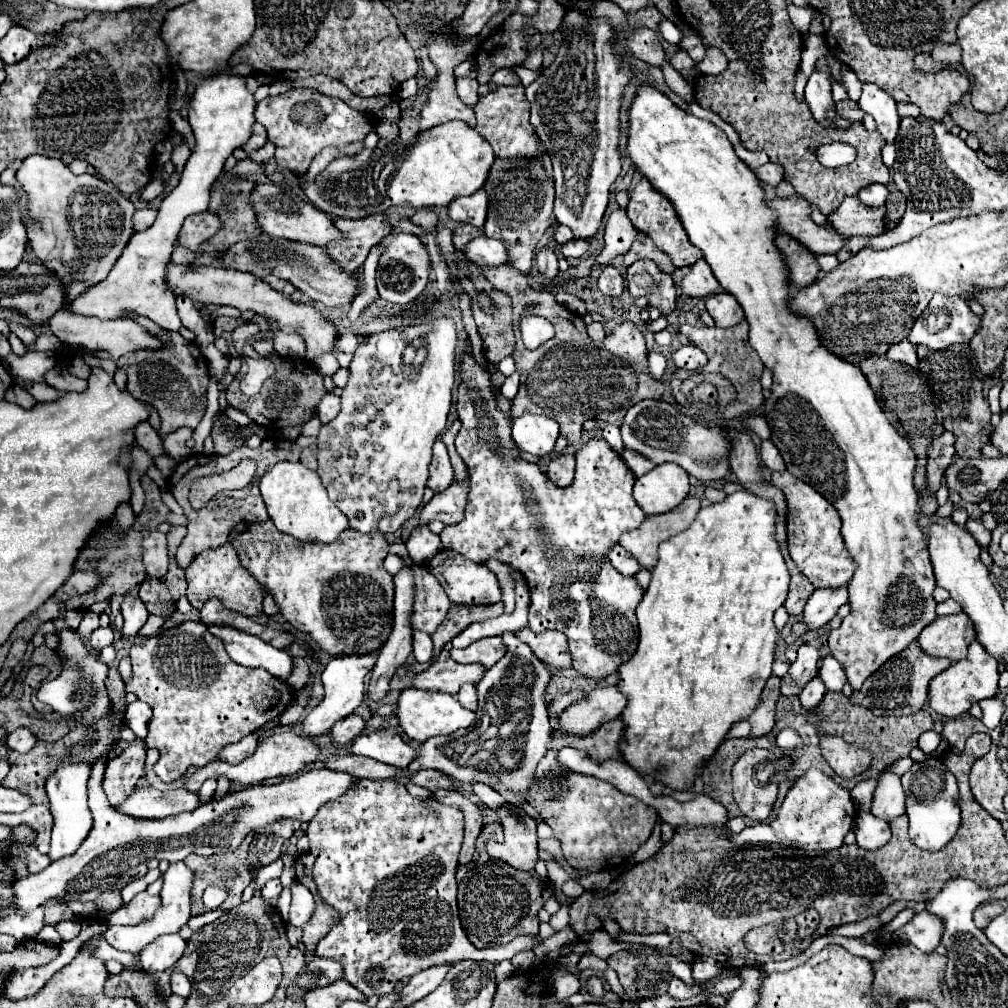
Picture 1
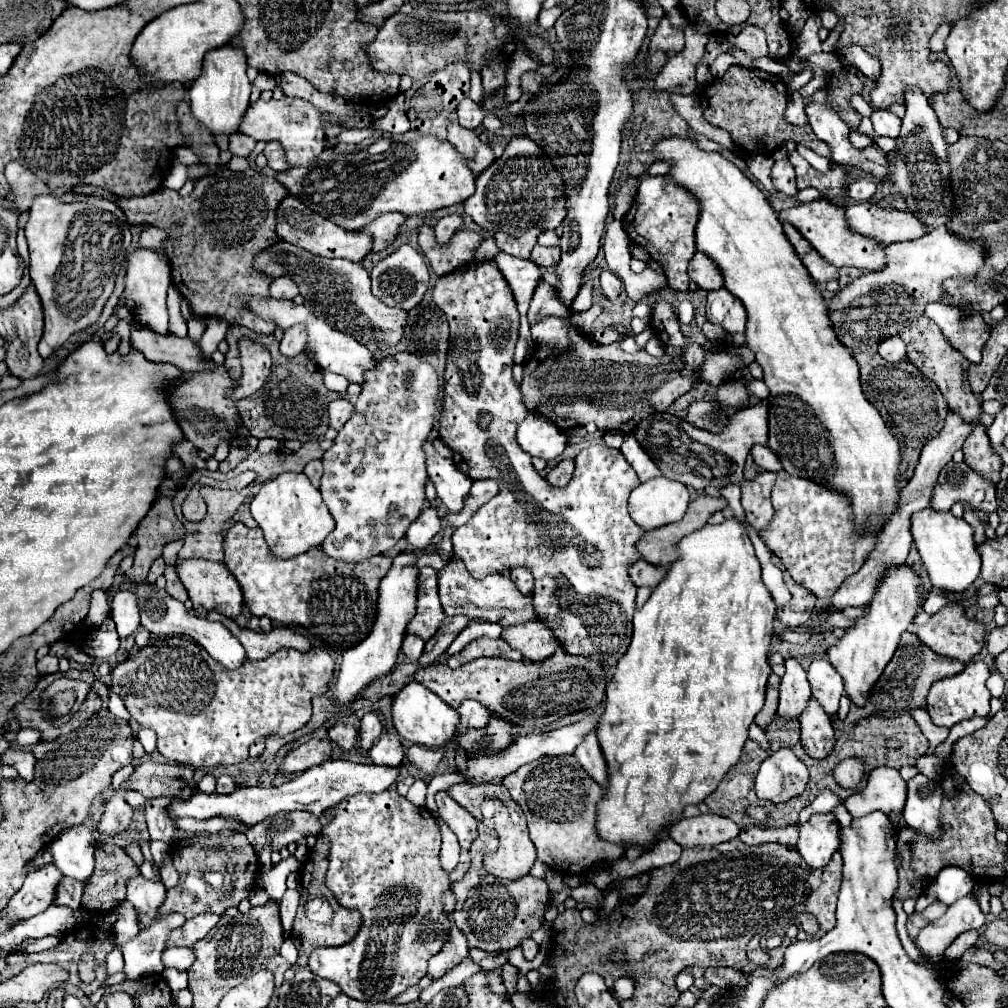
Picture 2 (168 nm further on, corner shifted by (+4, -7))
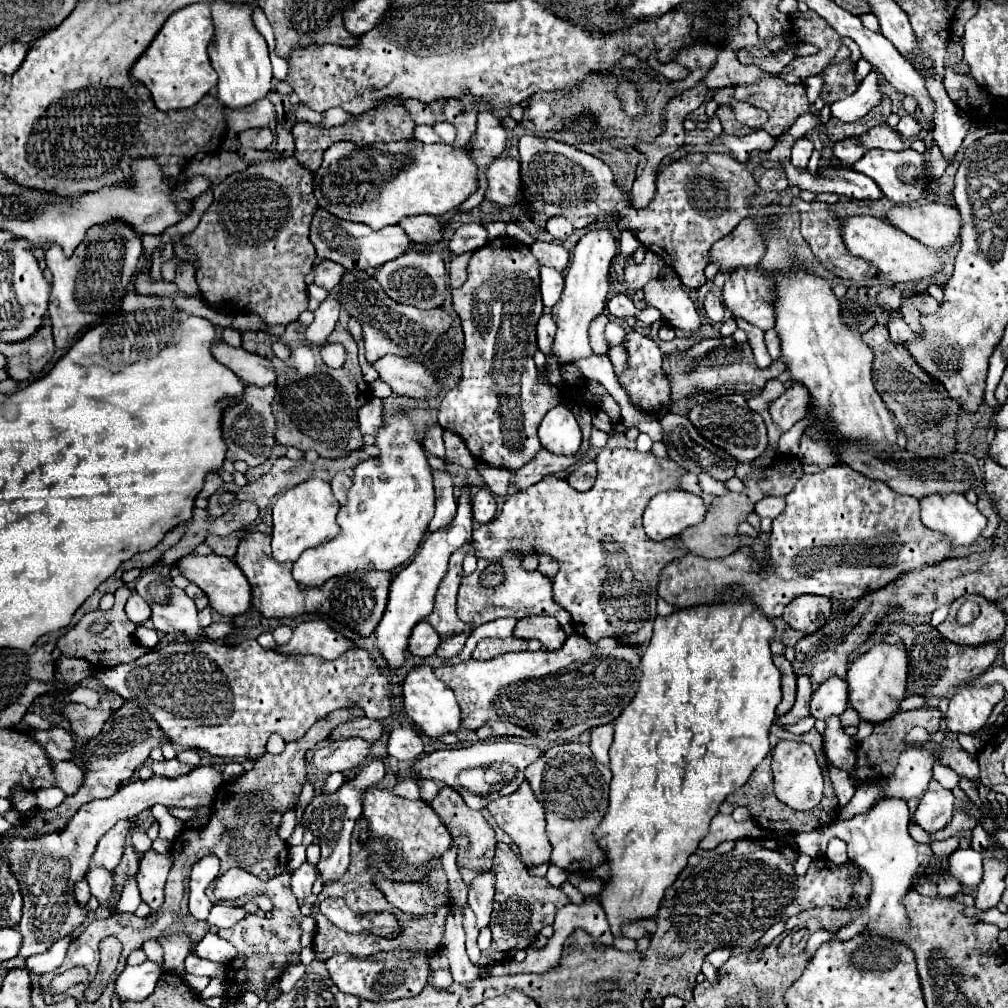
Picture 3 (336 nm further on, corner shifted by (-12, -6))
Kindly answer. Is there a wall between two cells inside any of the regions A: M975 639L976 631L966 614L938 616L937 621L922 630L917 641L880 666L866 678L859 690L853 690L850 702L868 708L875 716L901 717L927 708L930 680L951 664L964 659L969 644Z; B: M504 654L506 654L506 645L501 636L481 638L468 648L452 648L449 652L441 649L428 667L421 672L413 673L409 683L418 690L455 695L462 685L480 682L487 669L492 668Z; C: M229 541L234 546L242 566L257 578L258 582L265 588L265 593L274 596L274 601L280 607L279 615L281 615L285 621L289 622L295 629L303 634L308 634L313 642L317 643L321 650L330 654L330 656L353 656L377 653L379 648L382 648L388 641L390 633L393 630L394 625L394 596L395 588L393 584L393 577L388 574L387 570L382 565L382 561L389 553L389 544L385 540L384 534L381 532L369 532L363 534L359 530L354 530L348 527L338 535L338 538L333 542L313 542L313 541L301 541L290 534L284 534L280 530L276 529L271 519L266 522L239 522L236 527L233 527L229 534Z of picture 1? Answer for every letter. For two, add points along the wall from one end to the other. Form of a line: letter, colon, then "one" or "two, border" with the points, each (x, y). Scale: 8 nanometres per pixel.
A: two, border (917, 640), (918, 646), (929, 655), (945, 657), (952, 663)
B: two, border (449, 652), (449, 655), (460, 663), (477, 663), (486, 669)
C: one

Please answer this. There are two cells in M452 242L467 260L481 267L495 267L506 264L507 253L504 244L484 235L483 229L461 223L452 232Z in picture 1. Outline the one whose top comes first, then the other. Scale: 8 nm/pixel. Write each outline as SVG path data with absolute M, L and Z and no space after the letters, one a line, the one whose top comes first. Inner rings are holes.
M461 223L452 232L452 242L454 242L455 249L463 253L465 243L473 240L477 235L484 235L483 229L476 228L471 224Z
M477 235L465 243L463 255L467 260L481 267L495 267L506 264L507 253L504 244L495 238Z

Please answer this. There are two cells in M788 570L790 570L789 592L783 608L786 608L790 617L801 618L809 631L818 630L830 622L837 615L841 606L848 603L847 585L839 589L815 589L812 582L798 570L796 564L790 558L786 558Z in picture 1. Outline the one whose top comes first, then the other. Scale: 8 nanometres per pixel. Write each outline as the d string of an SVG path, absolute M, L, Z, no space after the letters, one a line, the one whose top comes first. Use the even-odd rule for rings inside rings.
M786 558L785 562L788 564L792 580L790 580L789 592L783 608L786 608L790 617L800 618L804 605L815 588L812 582L798 570L796 564L790 558Z
M844 585L839 589L814 589L814 592L808 597L808 600L804 605L800 618L809 631L818 630L818 628L822 628L824 625L828 624L830 619L837 615L839 608L847 603L847 585Z

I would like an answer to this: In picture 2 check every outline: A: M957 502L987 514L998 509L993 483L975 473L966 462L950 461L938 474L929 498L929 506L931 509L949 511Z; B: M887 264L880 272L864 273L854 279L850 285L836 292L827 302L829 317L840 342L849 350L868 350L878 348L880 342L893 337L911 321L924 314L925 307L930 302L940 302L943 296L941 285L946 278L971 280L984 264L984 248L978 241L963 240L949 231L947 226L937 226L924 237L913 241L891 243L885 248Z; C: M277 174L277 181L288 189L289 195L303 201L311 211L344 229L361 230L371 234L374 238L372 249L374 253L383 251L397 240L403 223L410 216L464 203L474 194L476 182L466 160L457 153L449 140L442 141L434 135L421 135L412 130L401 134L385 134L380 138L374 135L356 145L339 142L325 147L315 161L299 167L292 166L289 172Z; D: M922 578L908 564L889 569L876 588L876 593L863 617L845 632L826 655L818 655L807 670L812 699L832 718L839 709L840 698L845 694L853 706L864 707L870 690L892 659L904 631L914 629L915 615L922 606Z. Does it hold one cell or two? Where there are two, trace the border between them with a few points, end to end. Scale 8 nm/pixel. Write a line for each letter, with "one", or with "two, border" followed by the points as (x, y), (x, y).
A: one
B: one
C: two, border (407, 217), (397, 211), (384, 212), (361, 230)
D: two, border (826, 655), (826, 659), (841, 677), (845, 693)

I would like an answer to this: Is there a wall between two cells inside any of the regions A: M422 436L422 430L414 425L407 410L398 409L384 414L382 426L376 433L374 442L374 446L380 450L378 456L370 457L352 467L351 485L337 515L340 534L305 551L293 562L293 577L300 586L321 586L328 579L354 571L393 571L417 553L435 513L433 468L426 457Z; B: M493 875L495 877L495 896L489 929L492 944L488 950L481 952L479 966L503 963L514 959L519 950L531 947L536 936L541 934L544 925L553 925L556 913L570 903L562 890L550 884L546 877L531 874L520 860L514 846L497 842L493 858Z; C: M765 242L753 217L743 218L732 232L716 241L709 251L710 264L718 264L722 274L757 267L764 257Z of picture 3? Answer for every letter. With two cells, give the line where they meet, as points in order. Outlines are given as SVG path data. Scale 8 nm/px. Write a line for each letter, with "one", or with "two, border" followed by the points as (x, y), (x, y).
A: one
B: one
C: one

